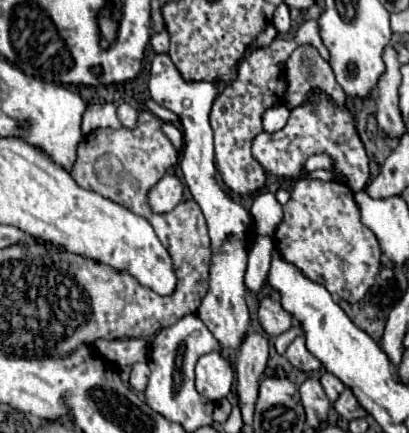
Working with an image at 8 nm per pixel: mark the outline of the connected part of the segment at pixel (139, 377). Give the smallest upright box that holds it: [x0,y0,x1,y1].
[130,363,150,391]

